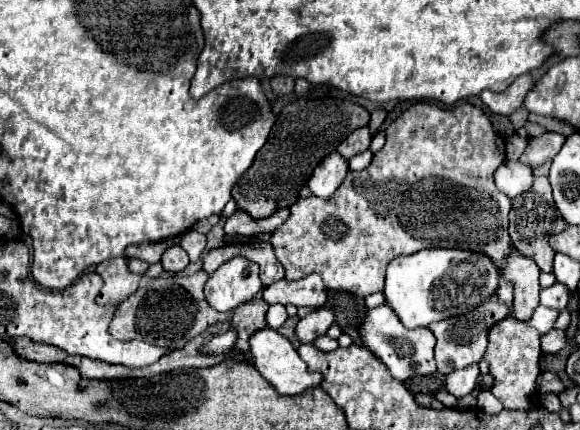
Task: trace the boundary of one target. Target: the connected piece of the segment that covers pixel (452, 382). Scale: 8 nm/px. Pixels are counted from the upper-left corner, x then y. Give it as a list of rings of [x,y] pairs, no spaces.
[[[470,365],[470,367],[464,367],[464,369],[458,369],[458,371],[452,371],[446,375],[446,389],[454,395],[454,397],[464,397],[468,395],[476,383],[478,383],[478,365]]]

